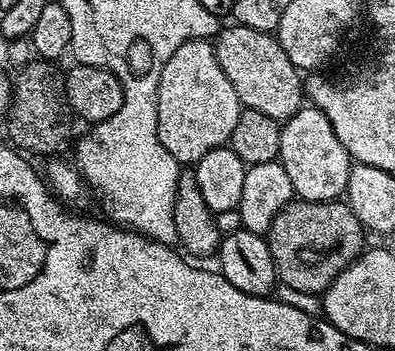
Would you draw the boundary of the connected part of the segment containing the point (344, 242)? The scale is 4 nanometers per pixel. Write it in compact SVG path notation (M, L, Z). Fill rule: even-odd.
M295 199L276 215L268 234L274 266L281 284L296 291L308 291L319 295L343 271L361 257L367 248L367 230L350 209L345 200L304 201Z

